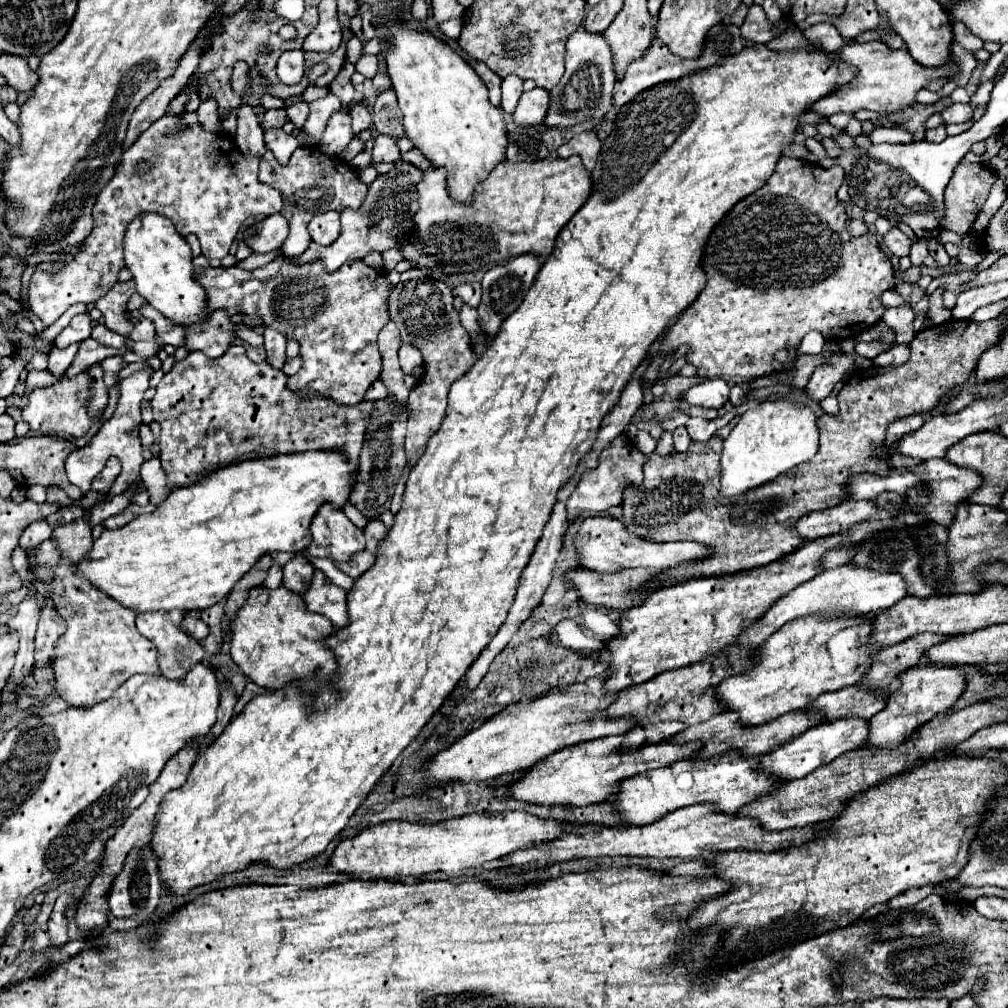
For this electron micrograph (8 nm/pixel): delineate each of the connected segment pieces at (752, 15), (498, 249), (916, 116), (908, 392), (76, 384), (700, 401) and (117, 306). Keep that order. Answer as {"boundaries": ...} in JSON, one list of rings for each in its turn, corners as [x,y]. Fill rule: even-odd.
{"boundaries":[[[[752,4],[748,8],[748,14],[746,14],[746,20],[744,24],[740,26],[742,34],[746,40],[754,40],[758,44],[764,44],[764,42],[770,42],[774,38],[774,32],[772,32],[772,26],[768,24],[766,16],[764,16],[764,10],[762,6],[756,6]]],[[[570,156],[568,160],[562,158],[546,158],[536,160],[530,164],[510,164],[502,160],[490,172],[486,180],[482,180],[474,190],[472,202],[456,202],[450,198],[446,188],[446,168],[428,168],[424,178],[418,182],[418,212],[412,216],[414,228],[408,234],[408,242],[400,248],[400,254],[414,262],[418,268],[430,268],[432,272],[440,274],[468,274],[486,270],[496,266],[508,258],[514,258],[522,252],[534,252],[540,256],[548,256],[554,248],[554,240],[562,226],[574,216],[574,212],[584,204],[590,194],[590,174],[584,166],[580,166],[580,156]]],[[[940,98],[934,104],[914,104],[914,108],[902,108],[902,112],[886,114],[886,122],[910,130],[914,134],[914,140],[924,140],[926,118],[942,112],[946,106],[950,106],[950,98]]],[[[948,320],[946,324],[928,326],[914,336],[912,356],[906,364],[888,366],[888,368],[870,366],[870,368],[854,370],[852,376],[844,382],[842,390],[838,392],[838,404],[848,404],[848,408],[838,412],[836,416],[822,414],[818,418],[820,448],[814,460],[800,464],[798,468],[792,468],[790,472],[784,472],[782,476],[778,476],[778,480],[770,480],[770,484],[760,484],[758,488],[750,488],[750,492],[744,492],[740,496],[728,498],[718,492],[718,484],[720,484],[718,460],[720,460],[724,440],[716,434],[706,442],[692,440],[688,452],[672,452],[668,456],[660,456],[658,452],[648,454],[646,464],[644,464],[644,482],[640,486],[630,484],[630,488],[626,488],[624,492],[622,516],[620,516],[622,524],[626,526],[628,532],[644,532],[644,540],[650,540],[650,542],[692,540],[698,544],[710,544],[710,548],[714,548],[714,556],[710,556],[710,560],[694,560],[694,564],[678,564],[678,568],[666,568],[658,572],[654,580],[648,580],[646,586],[662,588],[662,586],[672,586],[676,582],[686,582],[692,578],[712,578],[712,576],[736,574],[742,570],[766,566],[794,552],[802,544],[802,538],[798,538],[794,530],[794,522],[800,516],[804,516],[806,512],[832,508],[838,502],[842,502],[842,496],[846,496],[844,484],[850,476],[860,474],[860,472],[876,472],[884,476],[886,470],[890,470],[888,462],[872,456],[872,448],[884,444],[884,434],[886,434],[890,420],[932,410],[946,390],[950,390],[954,384],[962,384],[970,376],[982,352],[994,346],[1000,334],[1002,330],[996,320],[988,320],[988,322]]],[[[82,372],[72,376],[72,380],[62,378],[54,388],[34,388],[32,392],[26,392],[26,380],[20,380],[14,388],[16,396],[26,398],[26,406],[22,408],[22,420],[30,426],[30,430],[42,432],[42,434],[68,434],[72,438],[82,438],[86,432],[96,424],[102,414],[96,418],[88,416],[88,402],[90,402],[90,374]]],[[[722,378],[704,380],[684,392],[684,400],[692,406],[704,408],[722,408],[728,400],[728,384]]],[[[118,282],[114,284],[114,288],[110,288],[110,292],[106,296],[102,296],[102,300],[96,302],[96,308],[102,312],[104,318],[104,326],[110,328],[112,332],[118,332],[122,336],[128,336],[134,328],[134,324],[130,320],[126,320],[126,304],[130,300],[130,296],[136,292],[134,282]]]]}

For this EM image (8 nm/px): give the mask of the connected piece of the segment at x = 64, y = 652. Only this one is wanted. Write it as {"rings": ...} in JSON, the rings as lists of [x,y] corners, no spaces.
{"rings":[[[90,510],[82,520],[74,524],[62,524],[54,528],[52,534],[58,540],[62,560],[54,570],[52,590],[44,590],[42,584],[36,584],[38,594],[50,596],[58,614],[66,622],[66,634],[56,642],[54,648],[54,674],[56,674],[56,694],[60,694],[68,706],[94,706],[112,696],[112,692],[122,686],[134,674],[158,674],[156,648],[140,632],[136,632],[136,612],[126,610],[112,598],[98,594],[94,586],[86,580],[80,580],[72,572],[72,564],[80,562],[86,552],[92,548],[92,528],[90,528]]]}

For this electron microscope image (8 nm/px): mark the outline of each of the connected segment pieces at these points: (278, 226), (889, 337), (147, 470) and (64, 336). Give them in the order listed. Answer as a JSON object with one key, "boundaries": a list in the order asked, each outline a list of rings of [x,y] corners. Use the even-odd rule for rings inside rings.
{"boundaries":[[[[272,214],[268,218],[264,218],[258,226],[254,226],[254,236],[248,238],[248,246],[258,252],[272,252],[278,250],[280,244],[286,240],[288,236],[288,222],[282,214]]],[[[878,322],[874,328],[880,332],[880,336],[876,338],[878,342],[884,342],[884,344],[894,344],[896,342],[896,330],[892,330],[890,326],[886,326],[884,322]]],[[[152,456],[150,460],[146,460],[140,468],[140,478],[142,478],[142,486],[148,490],[150,494],[150,502],[152,504],[160,504],[166,496],[168,496],[168,488],[166,488],[166,478],[160,466],[160,460],[156,456]]],[[[78,314],[78,316],[74,316],[72,322],[56,336],[54,344],[60,346],[60,348],[64,348],[64,346],[68,346],[68,344],[72,344],[72,342],[82,342],[82,340],[86,340],[86,338],[90,336],[90,332],[92,332],[90,314]]]]}

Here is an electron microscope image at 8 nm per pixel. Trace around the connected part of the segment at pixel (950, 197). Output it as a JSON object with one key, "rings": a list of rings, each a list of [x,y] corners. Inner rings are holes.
{"rings":[[[960,162],[944,192],[944,216],[940,228],[968,234],[986,202],[994,178],[992,170],[984,164]]]}

